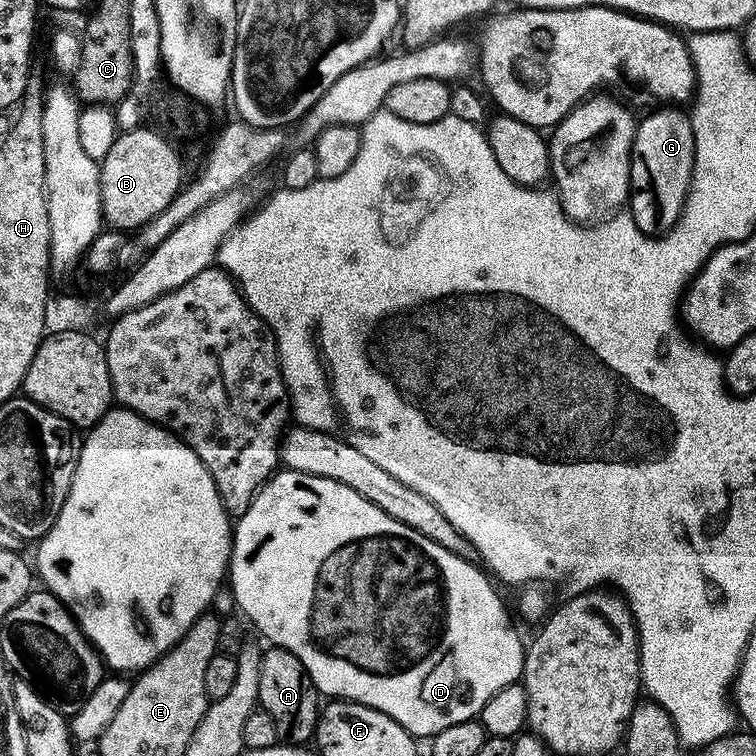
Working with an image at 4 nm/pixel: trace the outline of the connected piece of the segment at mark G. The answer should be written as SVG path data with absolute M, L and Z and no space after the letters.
M660 106L657 112L641 119L636 128L635 159L639 166L632 169L632 187L630 192L630 215L640 231L647 236L658 236L668 232L678 222L692 185L692 171L696 161L696 135L692 129L691 115L680 106Z

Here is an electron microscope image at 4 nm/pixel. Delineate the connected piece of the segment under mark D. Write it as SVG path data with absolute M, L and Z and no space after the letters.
M280 470L264 483L260 493L235 521L232 558L226 576L230 584L232 580L232 596L241 608L239 611L247 617L250 624L252 619L253 626L268 639L269 645L290 650L290 654L299 658L302 666L306 666L317 693L336 700L365 704L366 707L372 707L396 719L409 735L415 738L431 738L438 730L454 726L454 722L466 722L479 717L482 706L486 706L490 697L498 694L498 690L517 683L524 674L525 641L520 641L520 636L516 633L499 594L496 593L497 585L483 567L480 569L475 568L476 566L475 563L463 560L458 554L446 550L446 546L430 542L430 538L418 534L418 530L410 530L410 526L394 522L394 518L378 510L374 502L366 502L366 498L362 498L358 490L350 490L350 486L334 482L334 478L318 478L314 474Z

